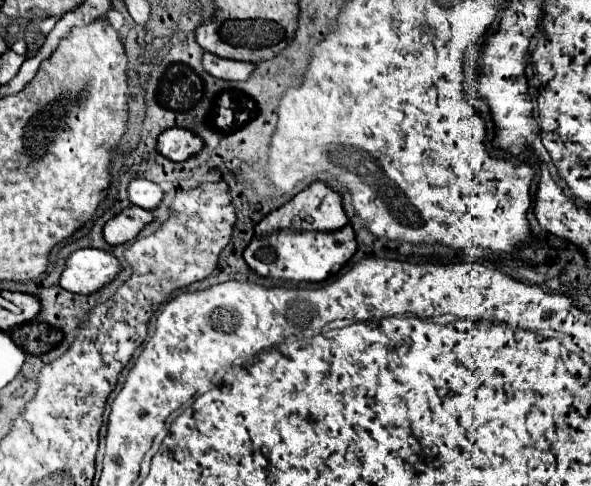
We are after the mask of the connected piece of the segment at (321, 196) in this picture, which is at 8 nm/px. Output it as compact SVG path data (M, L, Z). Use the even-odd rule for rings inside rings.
M314 182L300 194L296 194L288 204L282 208L270 212L262 222L256 224L256 236L266 236L270 232L278 232L284 228L296 230L296 232L306 232L306 230L316 230L316 232L328 232L328 230L340 230L348 224L348 218L342 210L342 200L340 194L336 194L332 188L328 188L324 182Z

